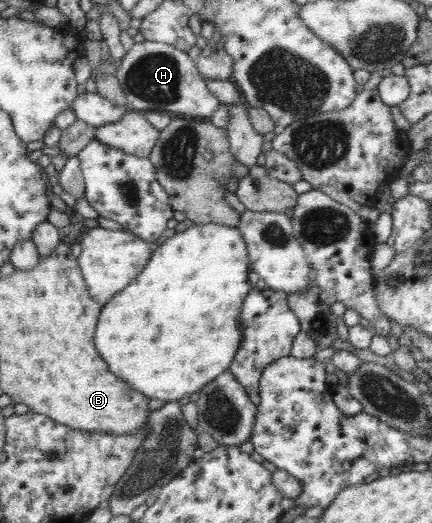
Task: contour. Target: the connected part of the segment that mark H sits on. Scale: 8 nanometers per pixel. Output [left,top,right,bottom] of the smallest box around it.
[115,39,221,119]

